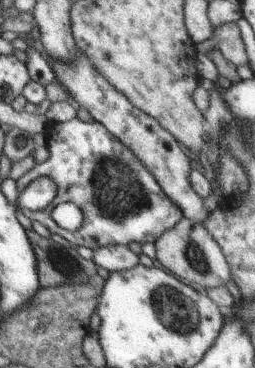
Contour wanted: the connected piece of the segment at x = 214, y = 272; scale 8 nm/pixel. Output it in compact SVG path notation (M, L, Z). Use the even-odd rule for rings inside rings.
M183 218L171 230L167 230L154 246L156 247L156 259L163 265L163 268L188 285L202 286L207 290L226 286L231 279L229 264L219 244L199 222Z

